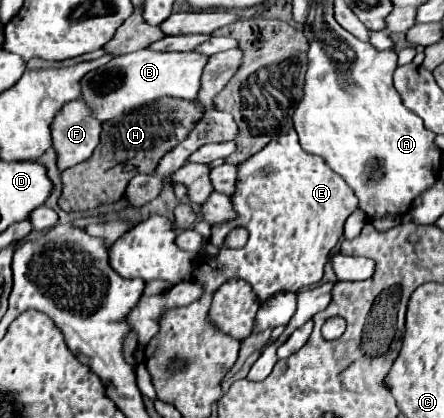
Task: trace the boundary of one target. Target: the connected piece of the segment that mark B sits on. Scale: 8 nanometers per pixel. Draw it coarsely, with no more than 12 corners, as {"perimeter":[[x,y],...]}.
{"perimeter":[[141,49],[85,75],[101,121],[159,97],[193,101],[209,57]]}

